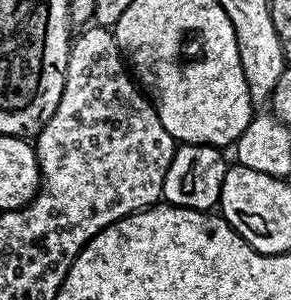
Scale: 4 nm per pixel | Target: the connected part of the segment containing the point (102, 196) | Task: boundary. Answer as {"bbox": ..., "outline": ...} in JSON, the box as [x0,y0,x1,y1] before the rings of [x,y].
{"bbox":[34,26,178,234],"outline":[[[89,26],[89,31],[84,31],[80,36],[71,40],[68,48],[68,68],[64,74],[64,88],[62,89],[62,97],[58,109],[54,113],[54,117],[50,117],[50,121],[43,127],[39,135],[35,136],[34,146],[36,148],[36,161],[40,165],[40,179],[72,179],[78,181],[80,185],[80,199],[74,203],[72,211],[68,213],[68,219],[84,229],[88,229],[90,225],[94,225],[94,233],[98,234],[102,229],[106,229],[106,225],[114,225],[114,221],[118,221],[122,217],[126,217],[135,211],[145,211],[147,207],[155,207],[161,202],[164,193],[164,182],[166,181],[166,169],[170,169],[170,161],[174,157],[178,146],[177,140],[173,139],[170,133],[166,133],[166,125],[162,125],[162,121],[158,121],[158,113],[153,107],[151,99],[138,86],[135,78],[130,74],[129,68],[124,62],[123,55],[120,54],[118,45],[116,44],[116,36],[109,28]]]}

